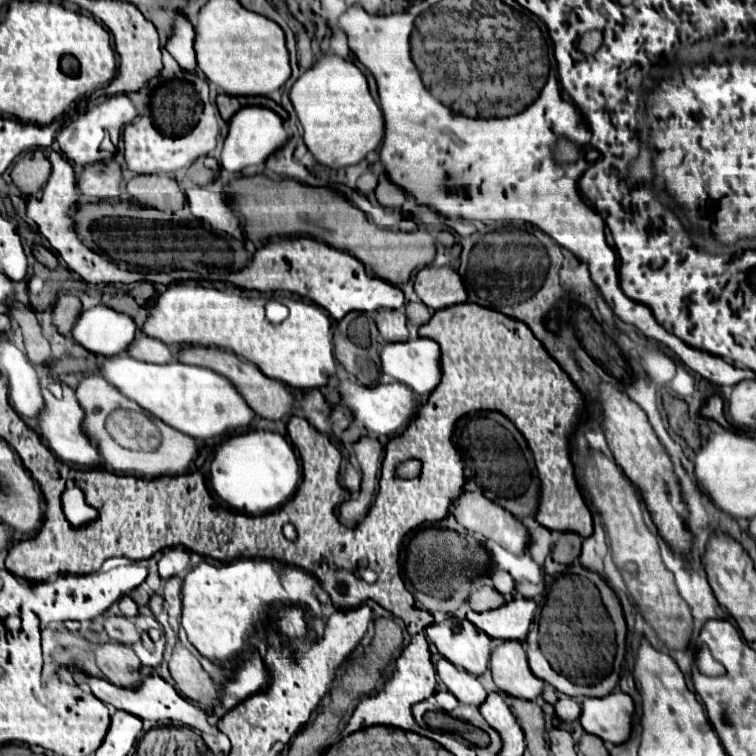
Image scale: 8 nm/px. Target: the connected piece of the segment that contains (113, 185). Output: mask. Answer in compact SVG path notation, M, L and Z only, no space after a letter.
M113 161L109 163L93 163L77 177L77 187L85 195L95 195L99 199L113 199L119 197L119 181L121 181L121 167Z

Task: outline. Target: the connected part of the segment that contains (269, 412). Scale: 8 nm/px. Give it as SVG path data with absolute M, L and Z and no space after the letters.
M183 345L183 349L177 353L177 359L181 363L189 363L189 365L201 365L201 367L207 367L211 371L217 371L219 375L225 375L225 379L229 379L237 391L241 393L241 397L245 397L245 401L249 403L249 407L265 417L265 419L281 419L283 415L287 415L291 411L291 403L293 403L293 397L289 395L287 387L277 381L277 379L271 379L267 375L261 373L261 369L253 363L247 363L247 361L241 361L237 355L225 351L225 349L217 349L217 347L201 347L201 345Z

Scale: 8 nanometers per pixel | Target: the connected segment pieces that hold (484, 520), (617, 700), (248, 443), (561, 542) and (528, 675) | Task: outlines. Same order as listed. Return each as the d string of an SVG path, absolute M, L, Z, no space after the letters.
M463 489L463 493L461 493L457 499L453 499L449 511L457 517L457 521L459 521L465 529L477 531L477 533L481 533L483 537L489 537L489 539L497 541L499 545L501 545L501 541L505 541L507 545L501 545L501 547L505 547L507 551L515 551L515 553L523 551L523 553L525 553L527 543L529 543L529 533L527 533L527 529L523 527L523 523L521 523L519 519L515 519L515 517L513 517L509 511L505 511L503 507L495 505L493 501L489 501L481 491Z
M613 691L601 699L585 697L581 703L581 725L609 743L623 743L631 731L633 699L623 691Z
M247 431L243 435L225 437L215 449L215 457L209 465L209 471L211 471L211 485L215 493L233 509L245 511L245 515L259 515L279 509L283 503L287 503L293 497L301 481L299 461L293 447L287 443L283 435L273 431Z
M565 531L565 533L557 535L553 551L551 551L553 561L563 563L563 565L571 565L579 557L579 553L581 553L581 537L577 533Z
M501 641L493 649L489 669L495 685L505 693L531 701L539 697L543 681L531 673L527 653L519 641Z

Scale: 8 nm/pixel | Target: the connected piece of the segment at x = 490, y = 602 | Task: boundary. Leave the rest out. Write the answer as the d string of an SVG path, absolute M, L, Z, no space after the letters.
M483 575L471 583L471 593L467 597L467 605L473 611L487 611L487 609L495 609L495 607L503 605L503 597L501 597L501 593L495 591L489 577Z

